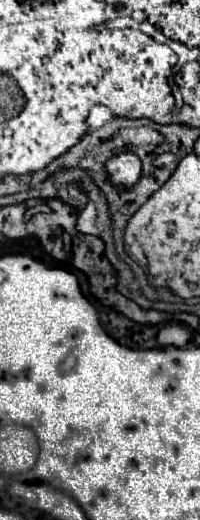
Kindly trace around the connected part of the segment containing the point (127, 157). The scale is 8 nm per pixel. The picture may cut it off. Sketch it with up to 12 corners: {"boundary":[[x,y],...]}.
{"boundary":[[132,152],[108,160],[110,178],[120,188],[136,184],[142,170]]}

